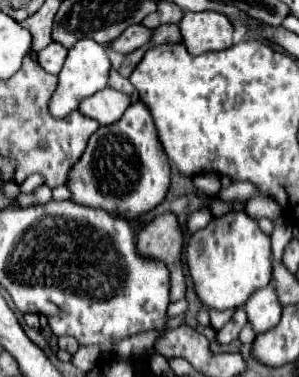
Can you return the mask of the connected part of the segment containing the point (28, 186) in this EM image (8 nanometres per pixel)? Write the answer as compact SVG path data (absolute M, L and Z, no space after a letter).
M32 174L22 186L20 186L20 190L24 192L24 194L32 194L36 188L40 188L40 186L44 186L44 178L40 176L40 174Z

